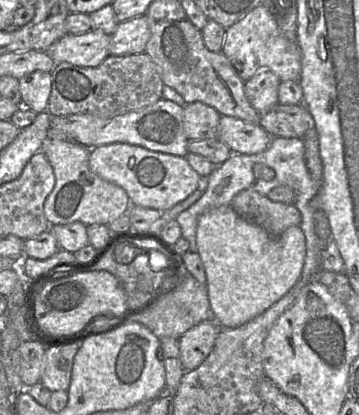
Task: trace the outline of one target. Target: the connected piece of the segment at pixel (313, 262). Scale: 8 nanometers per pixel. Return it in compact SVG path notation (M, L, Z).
M273 137L268 148L256 154L233 153L225 162L216 167L208 176L208 186L204 194L189 208L181 212L176 220L181 227L182 236L190 244L189 251L197 252L196 232L198 218L207 210L223 205L230 205L231 200L239 192L253 189L262 195L267 195L278 186L290 187L295 195L294 205L301 213L300 227L306 238L306 256L301 278L312 278L321 269L321 256L325 244L315 231L314 210L310 206L311 199L318 193L321 183L316 183L311 178L304 158L304 142L302 138Z

